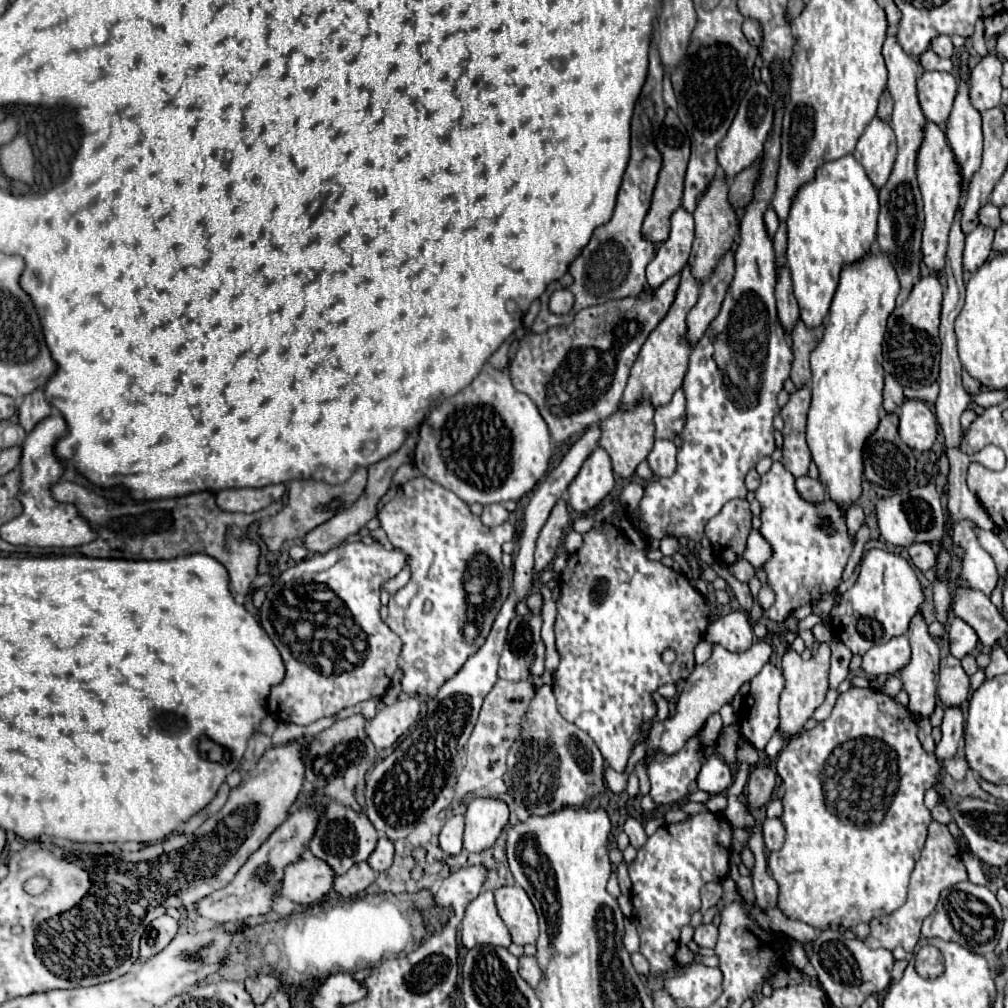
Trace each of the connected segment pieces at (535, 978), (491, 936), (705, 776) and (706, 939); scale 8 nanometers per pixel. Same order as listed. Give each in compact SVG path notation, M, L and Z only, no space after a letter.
M521 956L519 958L519 974L531 988L537 988L539 980L541 980L541 970L539 970L533 956Z
M481 892L465 912L463 918L463 946L471 950L477 944L491 944L509 948L511 936L497 914L493 892Z
M713 754L703 766L701 766L701 772L697 776L697 784L699 784L699 790L707 792L707 794L721 794L725 792L733 778L731 778L731 770Z
M701 924L699 928L695 928L695 936L693 942L701 948L715 948L717 944L717 928L713 924Z

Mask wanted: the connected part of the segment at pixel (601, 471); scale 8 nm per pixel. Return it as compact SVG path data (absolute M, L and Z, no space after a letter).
M597 448L581 466L579 474L569 486L569 506L577 514L587 514L603 502L615 488L611 458L603 448Z

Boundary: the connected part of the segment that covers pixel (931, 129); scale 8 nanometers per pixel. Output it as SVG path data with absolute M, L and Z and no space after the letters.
M927 122L925 126L925 140L921 144L917 156L917 180L925 202L925 230L923 230L923 262L933 272L943 272L945 268L945 252L949 244L949 230L955 220L955 214L961 206L961 192L963 192L963 176L961 166L947 144L945 132L937 128L937 124Z

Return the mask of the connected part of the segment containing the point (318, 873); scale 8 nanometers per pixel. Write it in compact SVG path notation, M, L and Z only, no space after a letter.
M305 854L299 862L287 866L279 894L307 906L321 900L333 888L333 880L335 872L327 862L313 854Z

